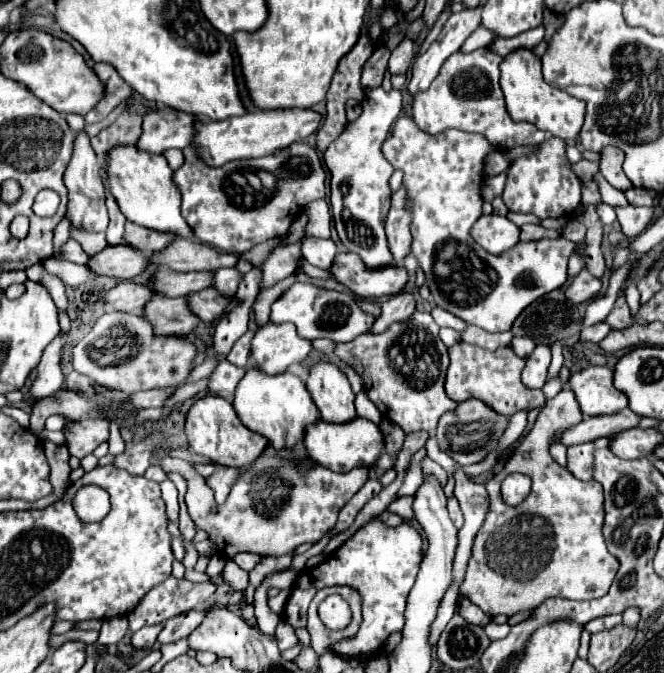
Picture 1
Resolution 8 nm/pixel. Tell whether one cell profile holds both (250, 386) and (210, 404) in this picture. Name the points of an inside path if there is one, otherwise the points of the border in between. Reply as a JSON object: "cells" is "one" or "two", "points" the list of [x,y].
{"cells":"two","points":[[232,402],[241,423],[247,429],[262,435],[267,440],[268,446]]}

